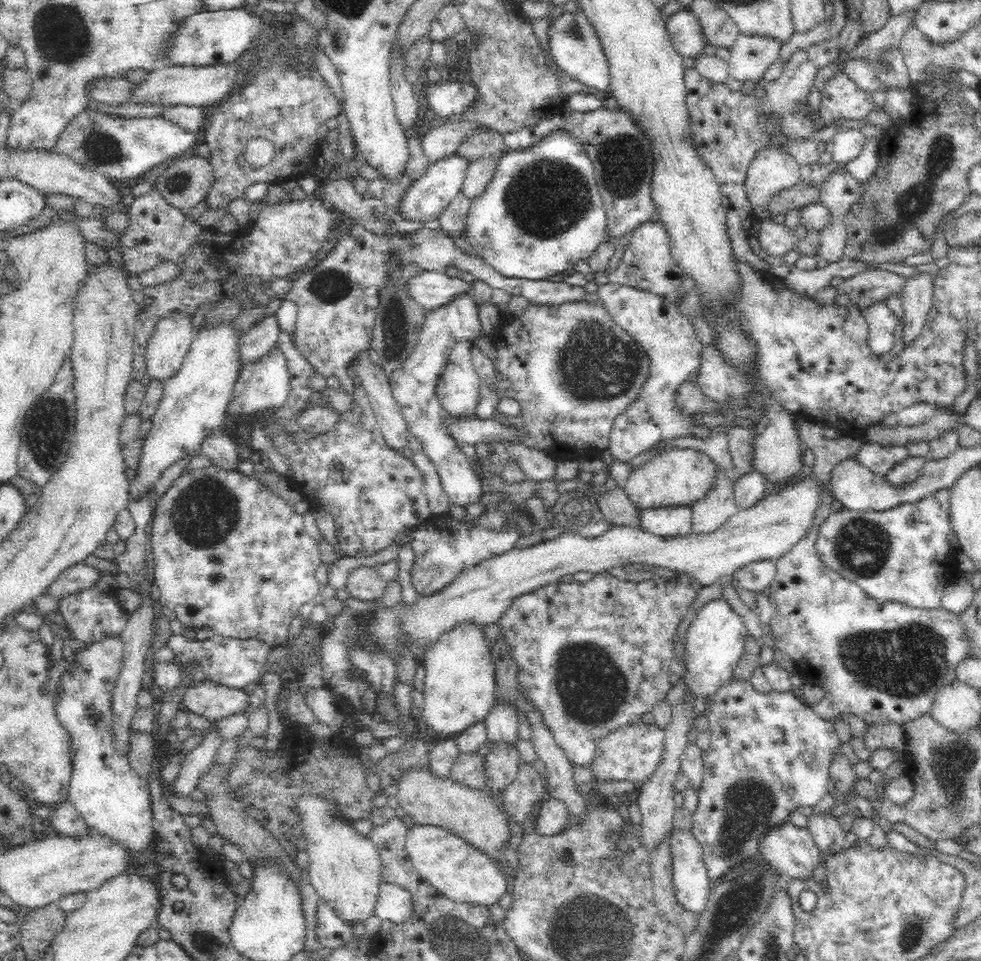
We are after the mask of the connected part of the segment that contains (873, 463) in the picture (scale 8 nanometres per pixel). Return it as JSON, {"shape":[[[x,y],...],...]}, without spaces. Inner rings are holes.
{"shape":[[[874,442],[863,443],[858,453],[854,458],[857,458],[868,470],[882,477],[910,456],[908,449],[904,446],[882,446]]]}

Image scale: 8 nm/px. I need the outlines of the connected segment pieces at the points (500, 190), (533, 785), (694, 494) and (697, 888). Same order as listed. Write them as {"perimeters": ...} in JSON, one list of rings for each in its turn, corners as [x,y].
{"perimeters":[[[[557,131],[532,146],[515,151],[508,151],[503,156],[500,156],[494,174],[488,186],[484,189],[484,192],[481,192],[480,196],[471,199],[471,206],[465,227],[467,229],[465,230],[464,240],[486,261],[486,264],[489,264],[492,268],[500,272],[500,274],[507,277],[530,280],[547,279],[551,275],[570,270],[579,260],[586,260],[600,244],[605,242],[607,234],[605,231],[606,213],[602,204],[599,188],[597,187],[595,171],[593,170],[593,164],[583,144],[575,136],[568,134],[567,131]]],[[[520,760],[518,766],[516,780],[502,794],[503,811],[516,823],[523,824],[533,814],[533,807],[543,800],[546,792],[545,782],[532,764]]],[[[674,447],[658,452],[646,464],[633,470],[623,488],[638,508],[691,507],[714,488],[719,470],[703,451]]],[[[674,830],[668,843],[676,899],[688,911],[702,912],[713,887],[707,876],[703,848],[691,830]]]]}

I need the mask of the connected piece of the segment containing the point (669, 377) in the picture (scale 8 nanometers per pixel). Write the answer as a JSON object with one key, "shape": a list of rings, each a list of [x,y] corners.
{"shape":[[[610,282],[597,286],[596,293],[616,324],[624,329],[628,336],[632,337],[632,340],[642,348],[646,357],[650,359],[650,374],[646,377],[646,382],[644,382],[640,394],[636,396],[636,400],[626,410],[614,417],[611,433],[609,434],[609,445],[607,446],[610,455],[616,461],[629,463],[642,452],[652,450],[654,446],[658,446],[664,440],[688,438],[688,436],[690,438],[700,438],[700,440],[712,438],[713,430],[710,430],[702,420],[698,422],[694,418],[694,413],[686,413],[684,410],[677,408],[675,404],[679,387],[690,378],[696,369],[700,368],[703,356],[704,346],[697,338],[691,320],[678,310],[675,300],[671,297],[660,296],[642,289]]]}

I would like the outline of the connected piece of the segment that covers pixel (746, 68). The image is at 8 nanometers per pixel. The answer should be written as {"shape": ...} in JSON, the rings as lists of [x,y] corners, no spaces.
{"shape":[[[739,33],[729,48],[727,67],[730,78],[754,84],[762,80],[770,65],[779,59],[782,43],[782,39],[773,36]]]}

